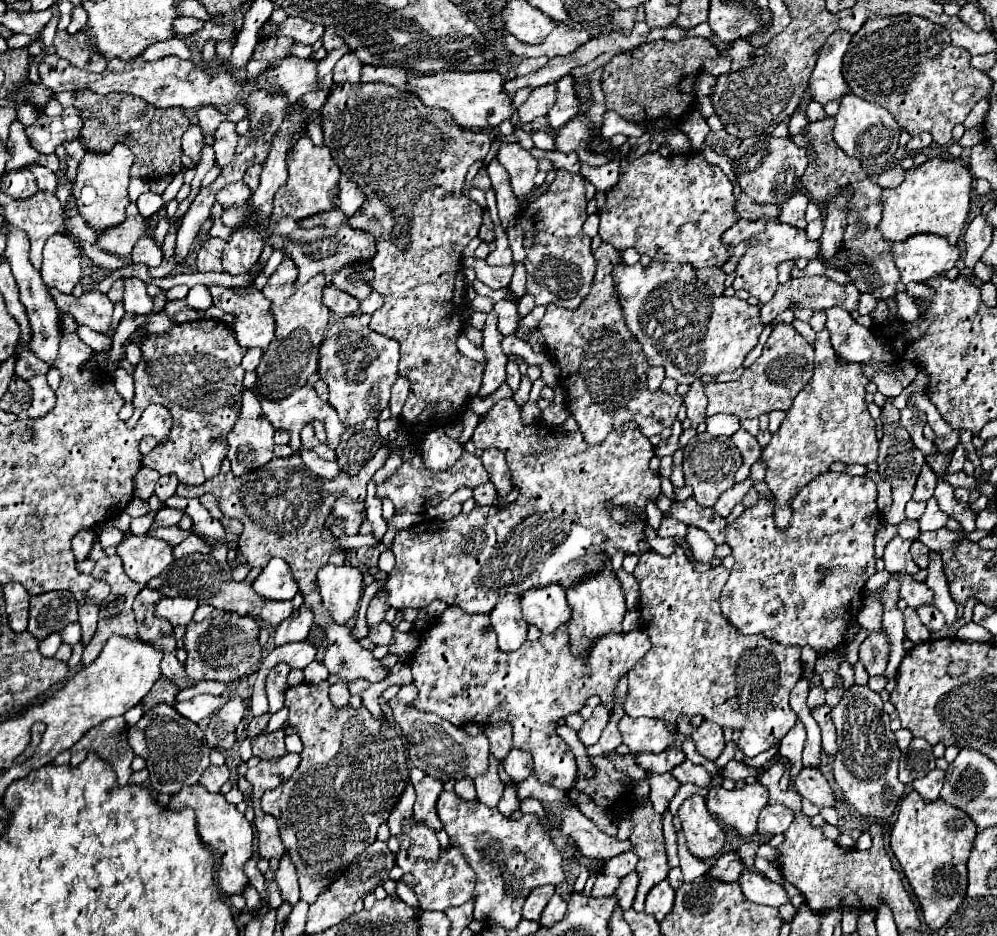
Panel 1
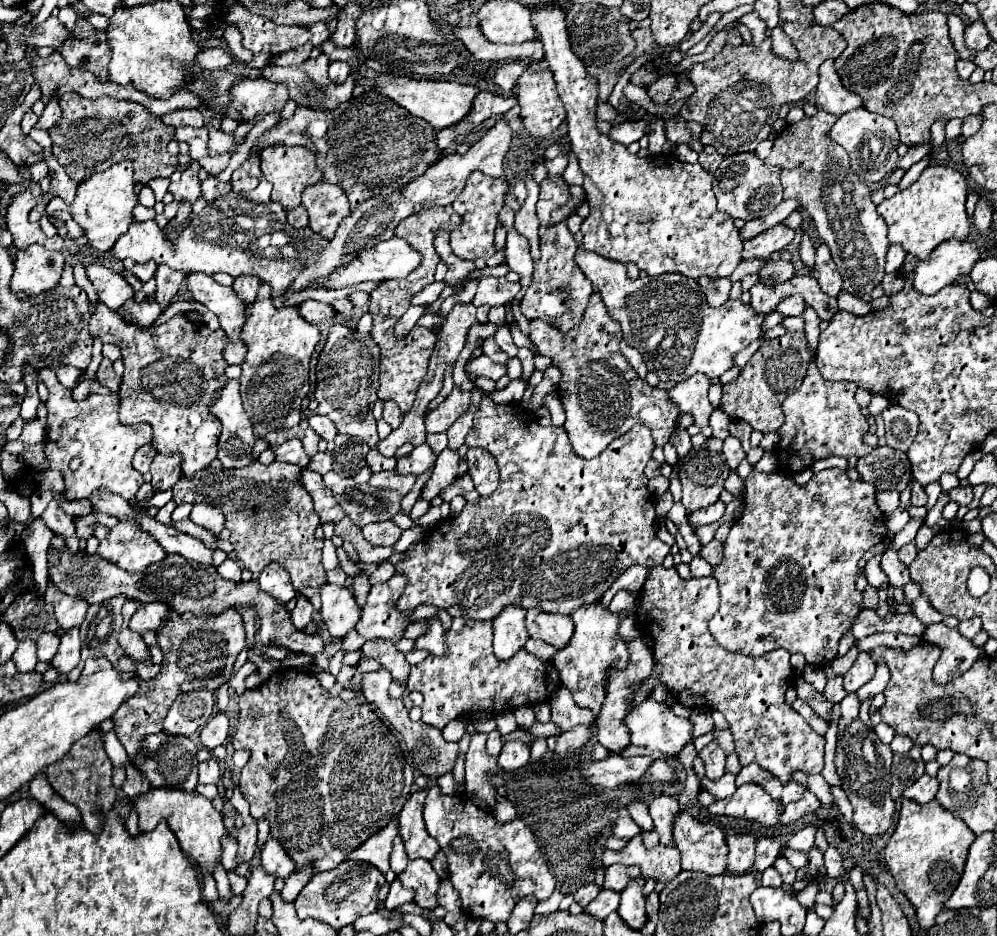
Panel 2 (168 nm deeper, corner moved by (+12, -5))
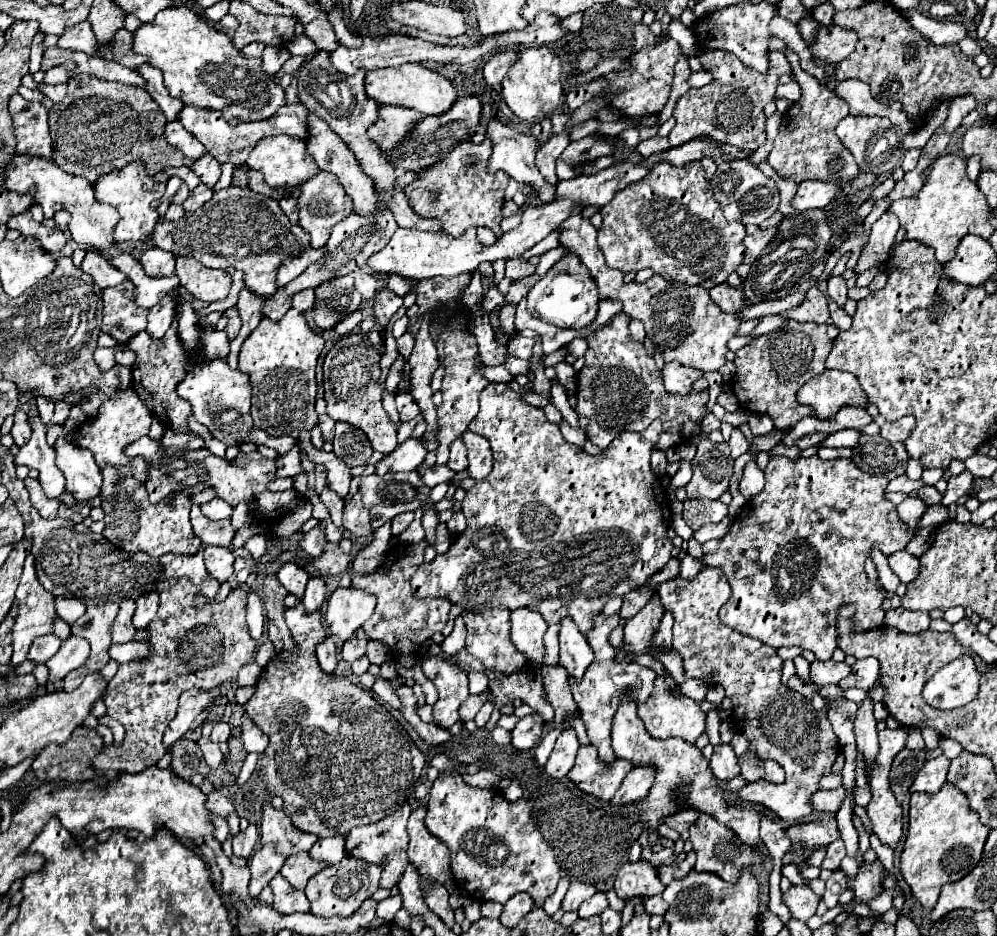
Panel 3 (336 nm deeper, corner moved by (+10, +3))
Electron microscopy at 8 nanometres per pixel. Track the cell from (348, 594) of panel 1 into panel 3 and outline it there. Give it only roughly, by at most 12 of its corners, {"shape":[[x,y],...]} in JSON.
{"shape":[[338,587],[324,615],[330,633],[348,641],[368,621],[376,597]]}

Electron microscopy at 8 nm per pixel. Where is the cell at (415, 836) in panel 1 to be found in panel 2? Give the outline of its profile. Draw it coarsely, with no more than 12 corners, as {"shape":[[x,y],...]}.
{"shape":[[410,859],[396,879],[416,891],[418,907],[436,907],[440,877],[430,861]]}

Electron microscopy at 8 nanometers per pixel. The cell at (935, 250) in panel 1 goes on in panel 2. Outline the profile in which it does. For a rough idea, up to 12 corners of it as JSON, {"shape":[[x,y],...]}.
{"shape":[[944,241],[912,271],[914,289],[932,295],[968,275],[980,251]]}

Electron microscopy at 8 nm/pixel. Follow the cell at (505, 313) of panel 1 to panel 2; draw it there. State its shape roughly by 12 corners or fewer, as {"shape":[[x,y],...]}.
{"shape":[[500,325],[492,339],[506,351],[516,357],[518,347],[512,341],[508,325]]}

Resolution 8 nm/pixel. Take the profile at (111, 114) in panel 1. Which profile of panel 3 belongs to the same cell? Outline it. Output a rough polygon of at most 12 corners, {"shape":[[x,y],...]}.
{"shape":[[90,75],[50,109],[52,159],[92,183],[184,155],[142,87]]}

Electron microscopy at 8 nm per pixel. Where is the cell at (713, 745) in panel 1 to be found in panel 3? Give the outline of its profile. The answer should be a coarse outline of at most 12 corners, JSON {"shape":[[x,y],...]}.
{"shape":[[716,745],[710,769],[720,781],[740,775],[730,745]]}

